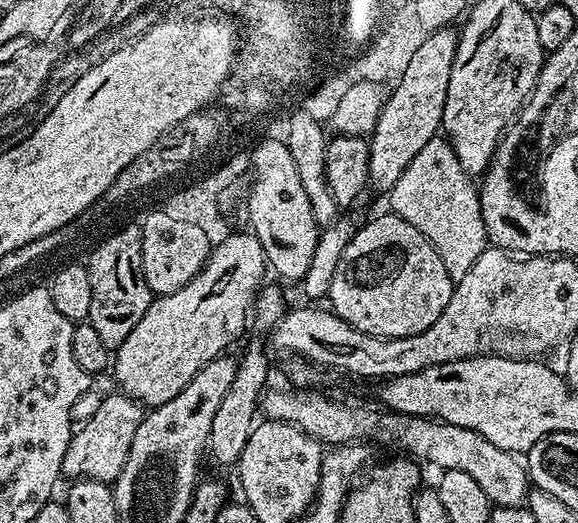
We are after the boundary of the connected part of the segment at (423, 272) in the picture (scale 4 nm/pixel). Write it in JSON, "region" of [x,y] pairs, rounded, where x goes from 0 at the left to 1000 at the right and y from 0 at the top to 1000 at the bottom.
{"region":[[[666,403],[661,415],[645,415],[631,432],[612,444],[607,465],[593,480],[580,522],[573,526],[573,549],[566,562],[567,589],[583,598],[607,625],[651,644],[702,644],[725,641],[725,633],[739,633],[760,602],[766,602],[766,587],[773,587],[773,572],[780,572],[787,539],[773,526],[773,511],[766,511],[766,495],[746,472],[742,459],[711,426],[687,413],[678,403]]]}

